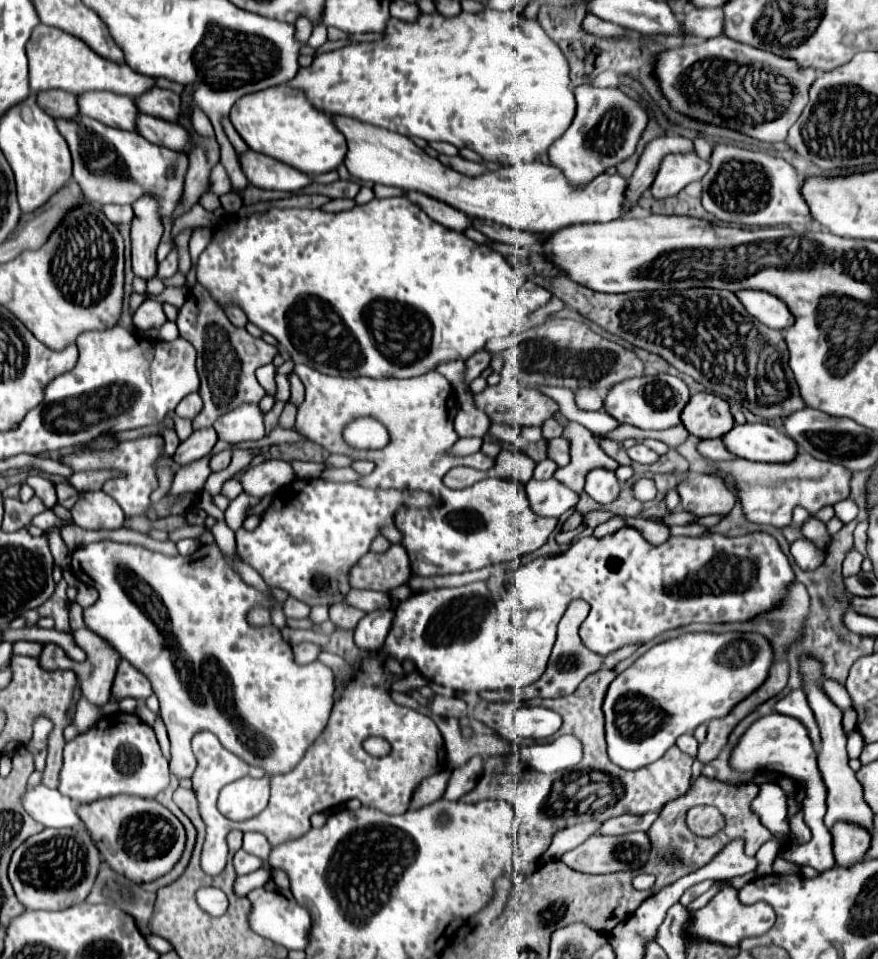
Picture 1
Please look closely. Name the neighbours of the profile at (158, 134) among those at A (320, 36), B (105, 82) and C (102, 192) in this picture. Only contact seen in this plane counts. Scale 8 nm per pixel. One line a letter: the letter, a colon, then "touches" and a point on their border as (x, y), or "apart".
A: apart
B: apart
C: touches (158, 144)

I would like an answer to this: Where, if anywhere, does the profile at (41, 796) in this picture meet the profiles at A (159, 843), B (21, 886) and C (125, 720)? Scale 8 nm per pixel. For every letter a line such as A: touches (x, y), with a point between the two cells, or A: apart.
A: touches (77, 814)
B: touches (61, 827)
C: touches (66, 795)

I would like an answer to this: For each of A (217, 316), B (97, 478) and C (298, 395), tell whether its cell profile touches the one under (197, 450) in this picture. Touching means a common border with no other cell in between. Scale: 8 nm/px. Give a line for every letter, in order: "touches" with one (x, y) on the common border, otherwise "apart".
A: touches (203, 427)
B: apart
C: apart

